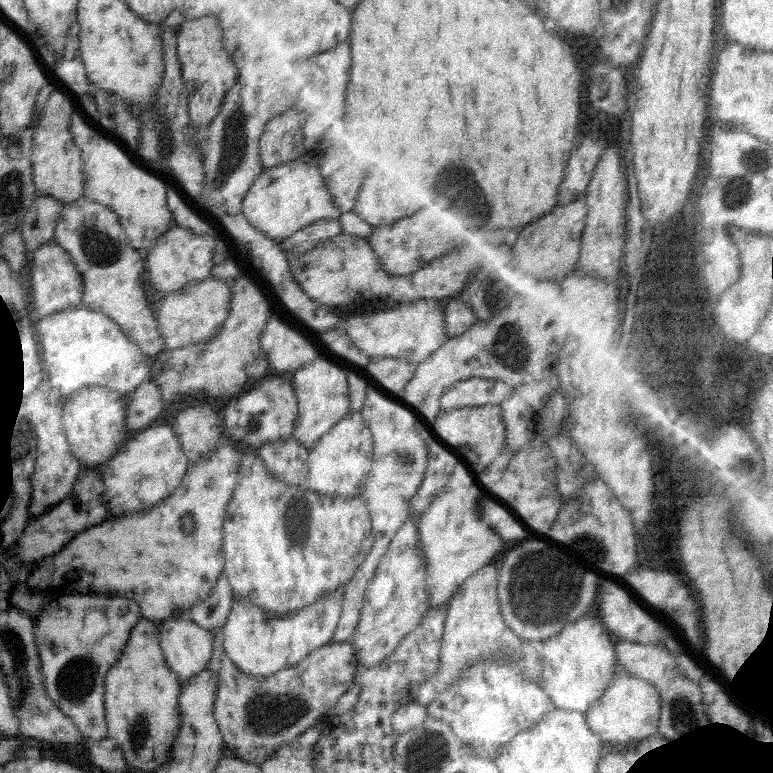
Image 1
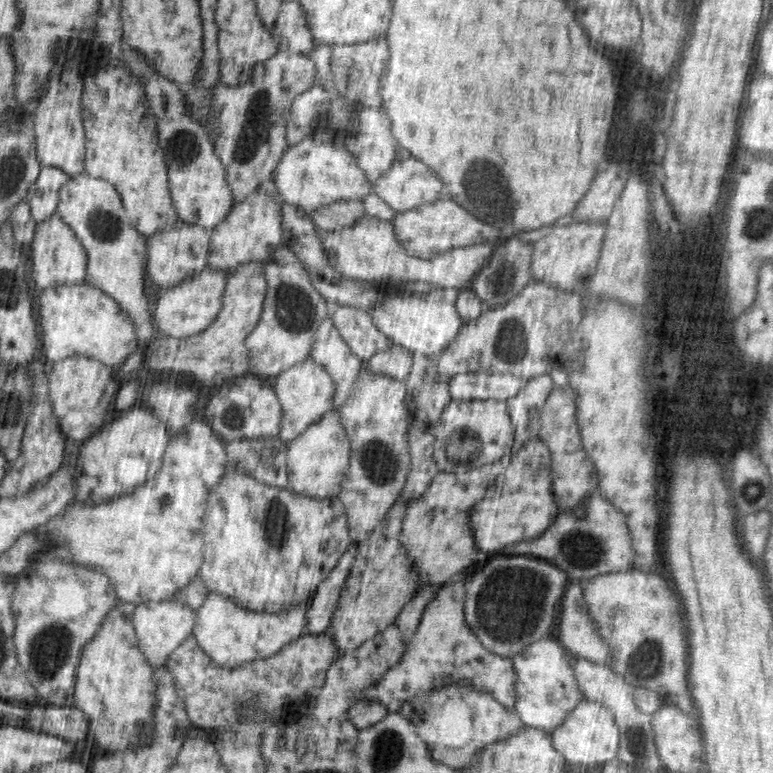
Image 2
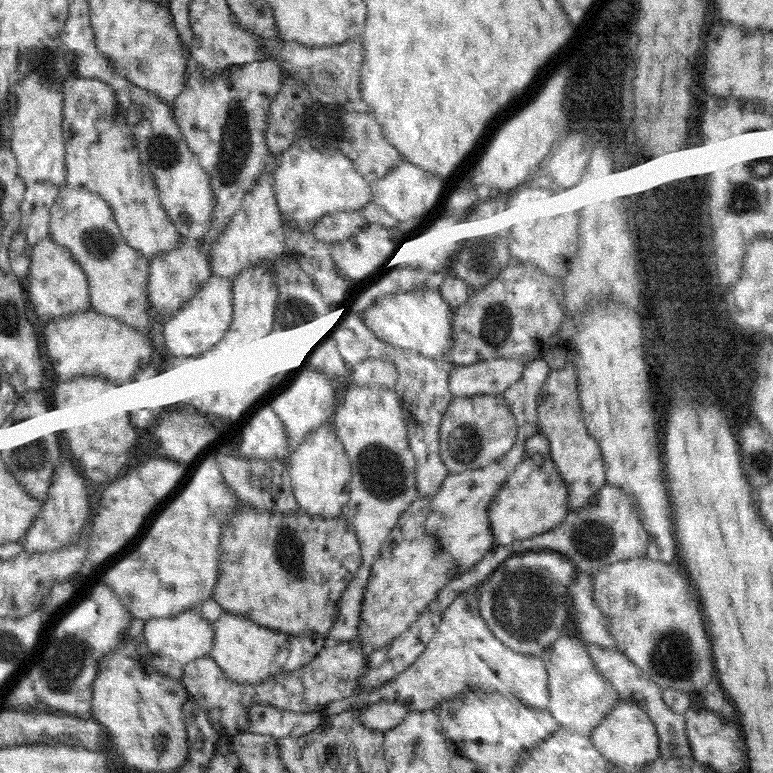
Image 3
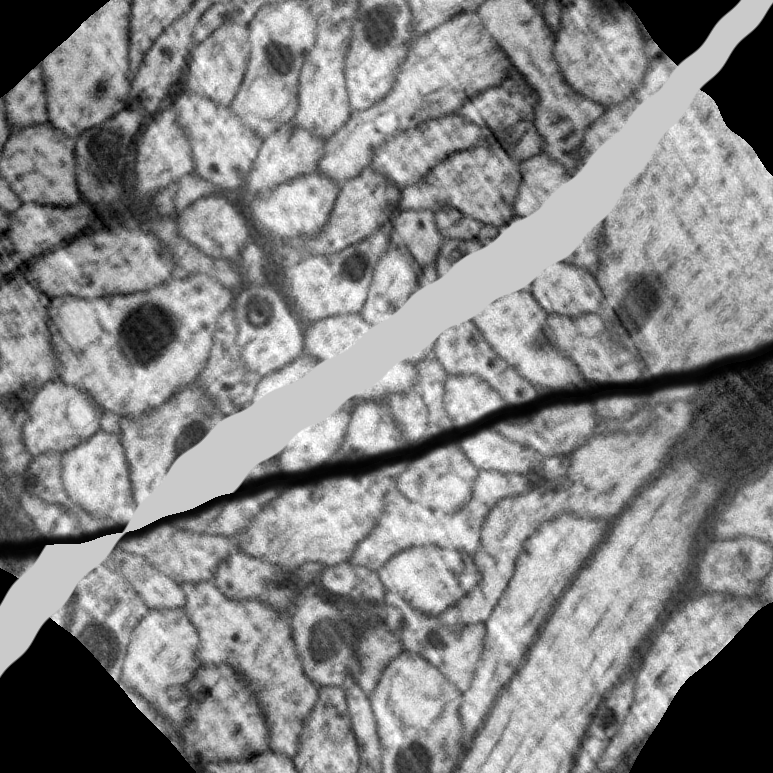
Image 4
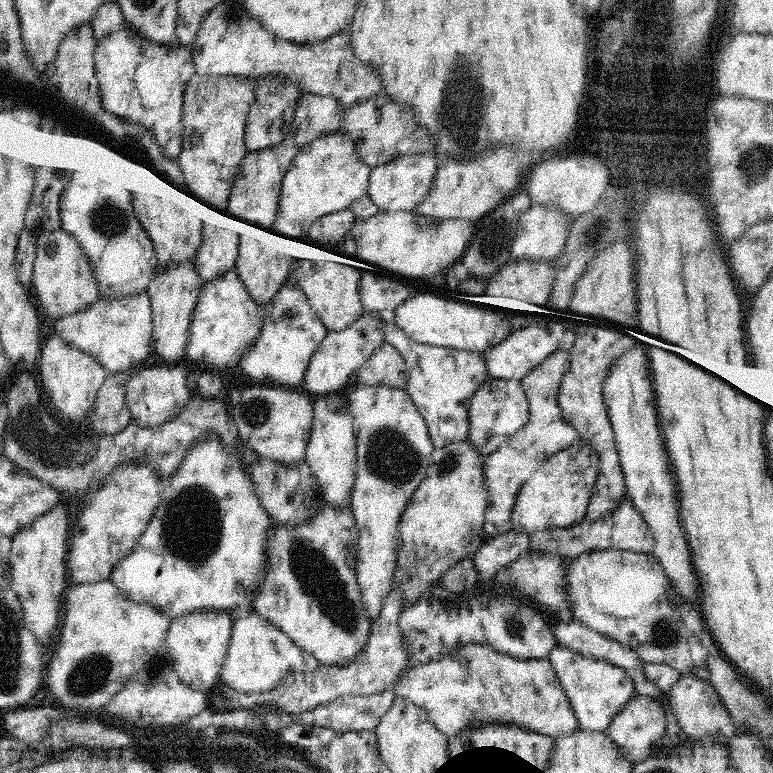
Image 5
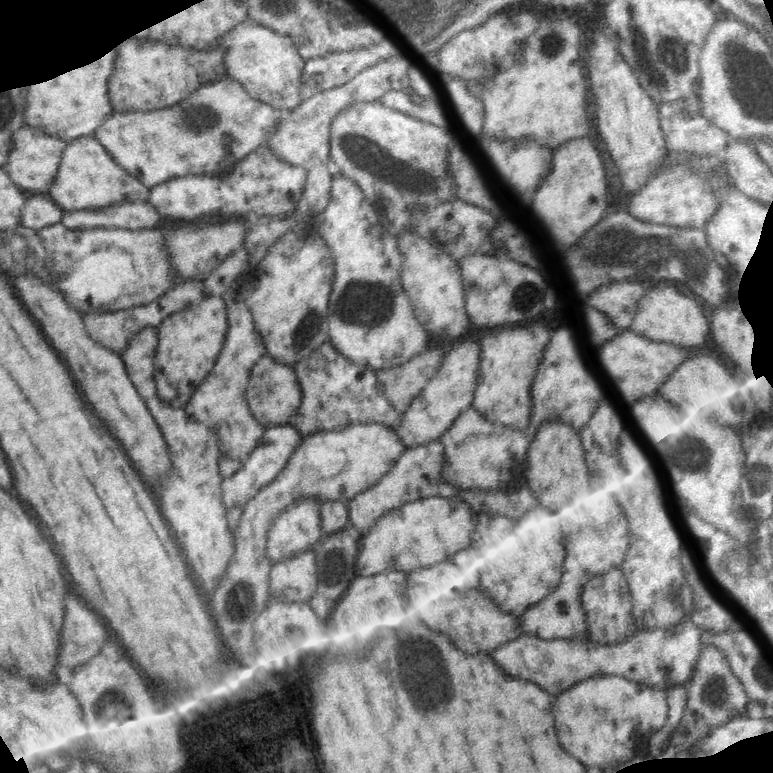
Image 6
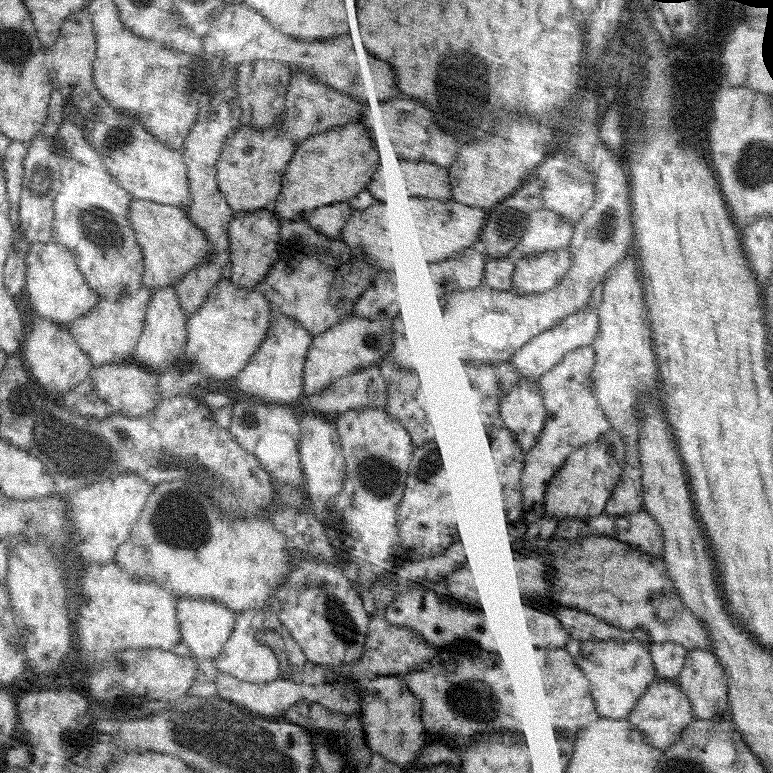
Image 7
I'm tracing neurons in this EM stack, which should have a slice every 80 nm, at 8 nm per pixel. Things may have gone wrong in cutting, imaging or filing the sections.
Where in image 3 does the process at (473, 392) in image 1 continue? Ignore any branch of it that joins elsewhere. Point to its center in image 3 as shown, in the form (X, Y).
(496, 376)

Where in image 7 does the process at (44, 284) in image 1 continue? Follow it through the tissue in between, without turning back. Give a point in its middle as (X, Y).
(54, 286)

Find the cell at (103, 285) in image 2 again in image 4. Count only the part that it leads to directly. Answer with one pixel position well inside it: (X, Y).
(282, 36)

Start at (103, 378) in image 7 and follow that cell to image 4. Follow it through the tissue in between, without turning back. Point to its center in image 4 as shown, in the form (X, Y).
(213, 226)

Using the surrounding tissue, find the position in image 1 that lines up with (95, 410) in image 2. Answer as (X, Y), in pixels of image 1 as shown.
(111, 430)

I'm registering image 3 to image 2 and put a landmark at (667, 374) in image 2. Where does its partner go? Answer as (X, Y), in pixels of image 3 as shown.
(661, 355)

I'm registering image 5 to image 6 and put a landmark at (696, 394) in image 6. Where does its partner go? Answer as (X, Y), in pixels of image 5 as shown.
(74, 280)

